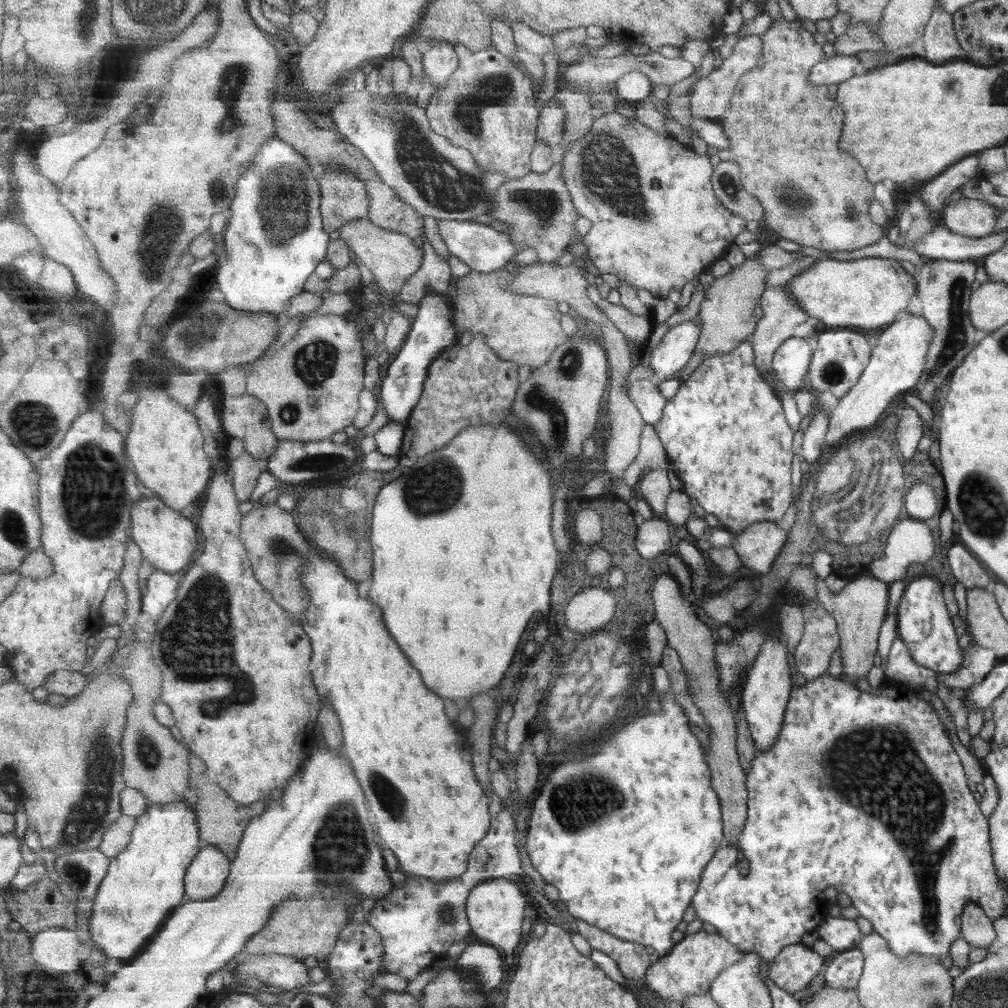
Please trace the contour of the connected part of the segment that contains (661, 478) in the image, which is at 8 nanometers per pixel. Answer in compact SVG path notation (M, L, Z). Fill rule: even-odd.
M656 468L645 474L635 488L636 494L651 505L659 519L666 519L667 498L671 490L668 469L662 468Z

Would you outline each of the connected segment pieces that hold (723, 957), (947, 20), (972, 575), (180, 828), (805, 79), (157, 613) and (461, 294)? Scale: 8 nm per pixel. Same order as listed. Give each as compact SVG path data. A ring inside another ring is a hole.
M701 929L683 936L681 941L674 944L672 952L667 957L659 957L648 969L645 979L649 988L662 998L676 1000L683 1005L690 996L708 992L717 975L724 968L743 959L743 955L745 951L732 945L716 932L711 934Z
M936 7L925 23L921 36L923 60L934 65L943 65L953 58L961 58L963 49L959 46L952 29L952 16Z
M952 544L947 550L947 562L951 569L951 574L957 582L961 582L965 588L985 587L989 576L981 568L977 559L975 559L964 546Z
M185 801L167 804L152 803L141 817L136 818L136 827L131 842L115 858L112 858L107 876L94 898L89 924L89 941L95 941L107 958L135 959L162 930L173 908L183 904L186 897L186 874L204 843L200 839L200 826L194 810Z
M779 18L775 23L771 23L770 27L760 35L763 66L756 66L741 75L739 81L735 83L733 94L729 99L729 104L727 104L725 112L721 114L721 118L718 118L717 121L721 124L721 128L729 141L728 151L733 161L737 163L741 186L745 192L755 197L761 205L763 209L763 222L767 228L771 228L781 238L791 240L791 242L796 242L801 246L812 246L823 251L841 250L841 252L851 252L851 250L857 250L857 248L865 248L869 244L875 244L875 242L882 238L886 226L877 226L869 220L869 216L867 216L868 206L871 199L874 198L872 184L865 178L863 168L849 154L841 152L837 146L843 120L841 108L832 99L829 100L827 98L827 87L825 85L813 85L813 83L809 83L810 68L824 59L824 54L821 50L822 46L815 43L811 36L812 34L803 29L800 20L797 18L793 21L785 21L783 18Z
M158 568L154 570L147 580L147 590L142 598L142 611L157 622L164 617L164 612L177 598L177 590L180 585L172 574L167 574Z
M472 269L470 273L456 279L456 299L451 306L454 324L459 333L469 331L472 334L478 332L486 336L486 343L494 349L503 360L516 362L521 366L530 366L531 372L549 362L551 355L557 347L568 341L570 337L561 328L561 312L559 312L559 301L547 297L531 296L526 293L518 293L511 288L512 280L518 272L515 270L500 270L490 273L482 273Z

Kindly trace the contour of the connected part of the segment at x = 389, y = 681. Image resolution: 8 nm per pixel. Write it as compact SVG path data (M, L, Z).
M313 547L313 553L311 554L311 556L307 558L307 568L302 572L302 576L300 577L303 581L303 584L305 585L305 588L307 589L307 592L310 594L310 597L312 598L311 606L306 610L306 615L303 619L303 628L307 628L307 634L311 636L311 642L313 644L313 662L311 662L311 670L313 670L313 676L315 676L315 684L317 684L317 688L319 688L319 695L322 698L322 706L333 705L335 707L335 710L337 711L338 717L340 718L343 727L345 741L344 756L347 757L348 761L351 763L351 766L353 767L353 770L355 771L355 774L357 775L359 782L362 784L364 792L366 793L368 803L371 806L370 809L372 810L372 814L375 818L375 826L377 826L378 828L379 836L381 836L381 838L385 840L385 842L381 842L381 844L383 845L383 848L391 848L391 850L393 850L394 856L397 856L397 858L399 858L398 870L404 872L405 874L424 876L425 878L429 878L433 881L438 882L444 882L445 880L451 880L456 876L461 876L465 874L465 872L467 872L468 861L470 860L470 854L474 851L473 848L477 847L478 842L481 842L481 840L483 840L483 838L485 838L485 836L487 836L487 833L490 831L493 816L489 814L489 797L487 796L487 793L483 790L480 780L477 778L477 774L473 774L473 764L471 764L471 760L463 758L463 750L465 750L465 748L463 748L463 746L459 744L457 728L453 728L453 722L451 722L451 720L449 720L449 716L445 714L444 697L435 693L434 690L429 690L428 686L424 683L424 680L422 679L421 672L419 672L419 669L415 668L415 666L413 666L413 664L409 662L410 657L408 657L406 653L403 652L403 649L398 643L398 641L396 641L395 637L390 633L390 629L386 627L386 621L384 620L382 608L378 604L375 604L369 596L366 596L366 598L361 598L361 595L359 595L359 582L353 580L352 578L350 578L350 576L346 575L346 572L342 569L341 563L339 563L339 561L337 561L337 559L335 558L331 558L326 554L321 554L321 552L317 550L316 547Z

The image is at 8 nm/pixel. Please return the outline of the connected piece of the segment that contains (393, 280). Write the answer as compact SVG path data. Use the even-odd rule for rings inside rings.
M369 217L345 223L340 227L339 237L345 240L358 260L376 276L377 284L388 294L395 295L399 292L409 276L413 276L423 264L424 251L412 242L412 237L381 228L371 222Z

